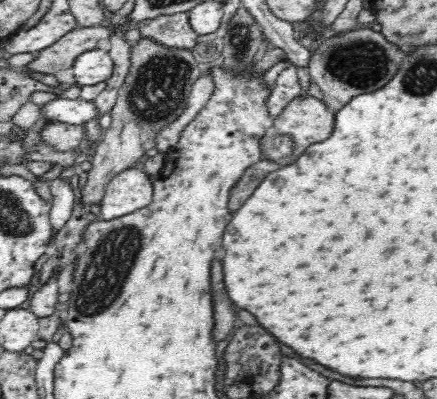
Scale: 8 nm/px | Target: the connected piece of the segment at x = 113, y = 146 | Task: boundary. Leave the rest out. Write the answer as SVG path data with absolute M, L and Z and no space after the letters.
M141 38L134 43L129 51L130 70L125 78L125 83L118 89L118 96L110 111L112 117L111 125L105 130L102 139L95 147L92 166L87 172L87 182L81 187L81 204L83 208L90 210L91 206L99 205L103 201L106 187L109 181L118 173L131 167L137 166L137 161L149 151L156 147L156 137L161 133L161 129L171 127L173 123L183 113L187 107L191 93L193 81L201 75L200 61L197 61L191 50L167 48L153 40Z

